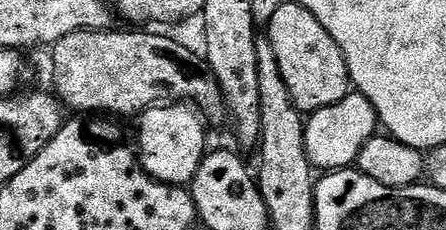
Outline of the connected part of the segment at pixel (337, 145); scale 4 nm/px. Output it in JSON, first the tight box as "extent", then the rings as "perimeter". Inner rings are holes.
{"extent":[305,90,380,170],"perimeter":[[[352,90],[348,96],[341,98],[333,106],[325,106],[321,110],[310,113],[305,120],[305,150],[309,154],[309,162],[319,170],[338,170],[340,168],[350,168],[359,159],[359,152],[377,134],[380,127],[379,116],[375,108],[359,92]]]}

